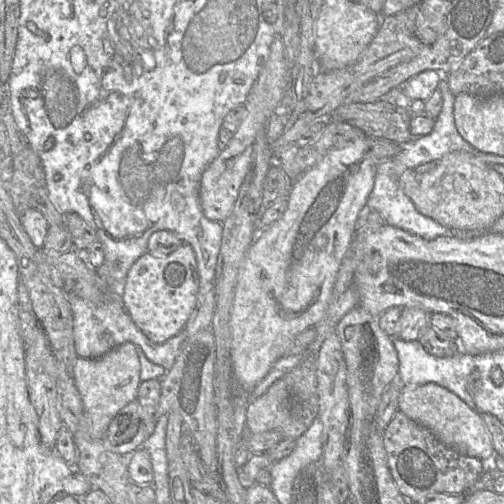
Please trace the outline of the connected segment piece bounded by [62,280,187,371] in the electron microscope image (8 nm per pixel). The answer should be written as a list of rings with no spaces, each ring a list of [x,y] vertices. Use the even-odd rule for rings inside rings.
[[[77,280],[71,289],[62,291],[73,316],[74,346],[78,357],[100,358],[121,344],[132,343],[136,347],[140,347],[151,362],[162,366],[167,371],[173,367],[187,340],[187,335],[184,332],[164,343],[155,343],[135,325],[124,308],[116,303],[99,301],[100,291],[94,284],[88,284],[85,280]]]

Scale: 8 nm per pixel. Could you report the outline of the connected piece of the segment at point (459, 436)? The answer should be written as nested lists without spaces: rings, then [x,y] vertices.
[[[403,384],[398,411],[431,430],[447,446],[468,456],[481,460],[491,460],[495,456],[492,440],[481,414],[438,384]]]

